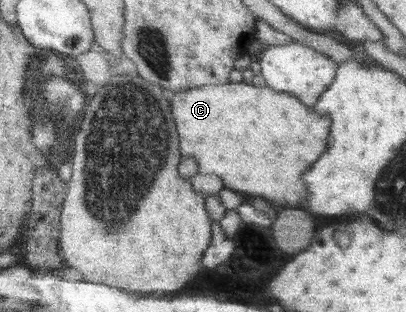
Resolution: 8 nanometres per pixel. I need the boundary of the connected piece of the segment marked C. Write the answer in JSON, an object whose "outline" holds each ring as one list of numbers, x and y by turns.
{"outline":[[244,82,237,83,225,83,223,85,208,85,203,87,196,87,195,89,189,89,183,93,177,93,175,99,173,99,173,109,175,109,175,115,177,115,177,131,180,132,181,138,181,153,182,156,193,156,197,158,199,171,203,173,217,173,221,176,224,183,224,187,234,190,236,193,239,191,245,191,245,193,239,193,245,196,246,199,250,199,254,196,263,198,268,203,275,203,275,205,283,205,283,207,291,207,295,203,301,203,305,197,307,197,307,189,305,189,305,183,301,181,301,175,305,169,309,169,309,165,315,161,326,147,326,138,328,137,328,127,330,125,329,116,327,114,317,114,314,108,305,106,298,100,296,96,287,94,283,91,275,91,269,86,254,86,253,84,247,84]]}

